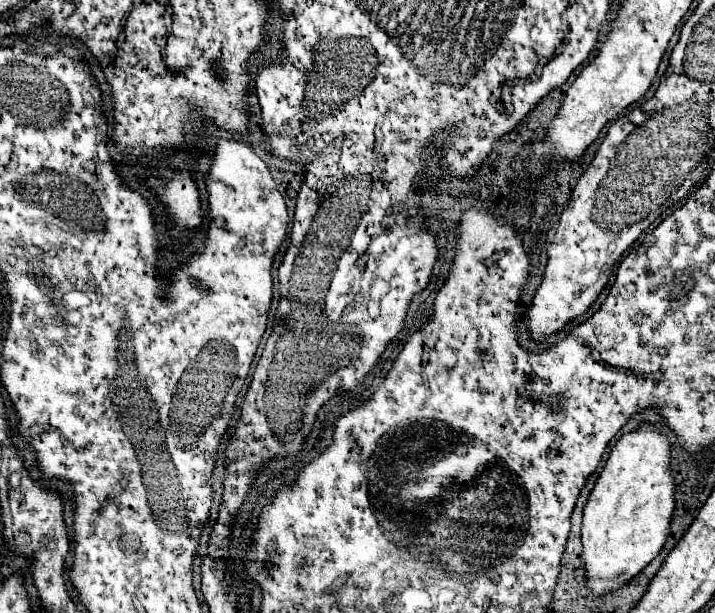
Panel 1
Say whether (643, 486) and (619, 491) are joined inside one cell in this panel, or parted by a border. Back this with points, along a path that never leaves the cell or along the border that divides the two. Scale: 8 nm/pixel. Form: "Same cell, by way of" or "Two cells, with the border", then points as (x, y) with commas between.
Same cell, by way of (631, 483)

